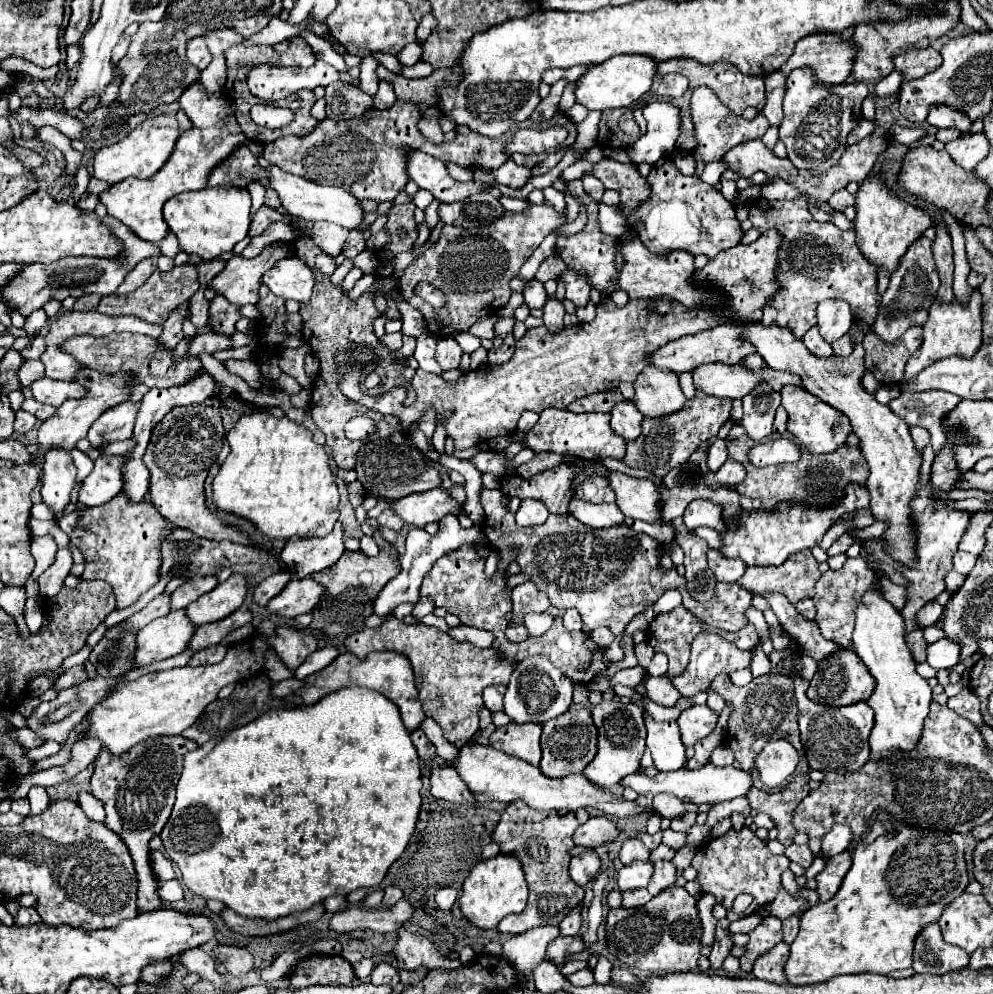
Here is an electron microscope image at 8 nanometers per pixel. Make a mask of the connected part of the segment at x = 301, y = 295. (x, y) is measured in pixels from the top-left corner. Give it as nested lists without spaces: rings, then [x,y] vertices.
[[[293,256],[279,260],[271,270],[267,270],[263,274],[263,284],[279,298],[307,302],[313,294],[315,278],[303,260]]]

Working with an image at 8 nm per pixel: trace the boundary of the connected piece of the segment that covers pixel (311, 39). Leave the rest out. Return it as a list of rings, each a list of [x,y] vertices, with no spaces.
[[[309,33],[305,40],[314,50],[314,54],[318,59],[321,59],[328,64],[334,66],[339,72],[348,72],[349,67],[346,65],[344,59],[337,54],[331,44],[324,38],[315,36],[312,33]]]

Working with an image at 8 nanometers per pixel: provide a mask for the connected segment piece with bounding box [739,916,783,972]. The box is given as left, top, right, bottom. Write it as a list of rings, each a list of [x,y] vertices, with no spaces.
[[[767,916],[761,920],[761,924],[747,934],[749,942],[745,946],[745,954],[739,958],[741,962],[741,970],[743,972],[751,972],[753,962],[763,956],[765,952],[769,952],[783,936],[781,936],[781,920],[775,916]]]

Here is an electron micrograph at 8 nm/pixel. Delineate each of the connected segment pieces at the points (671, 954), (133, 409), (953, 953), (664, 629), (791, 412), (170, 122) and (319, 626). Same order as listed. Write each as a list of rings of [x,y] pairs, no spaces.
[[[671,886],[641,908],[609,910],[605,922],[607,952],[623,966],[641,970],[643,974],[691,972],[699,960],[701,922],[697,916],[695,898],[685,888]]]
[[[123,402],[119,406],[109,408],[97,422],[93,422],[89,430],[89,442],[95,450],[99,450],[103,444],[115,442],[115,440],[127,440],[133,434],[133,422],[137,414],[139,402]]]
[[[927,924],[921,934],[917,934],[913,948],[913,970],[919,974],[947,974],[961,970],[969,964],[969,954],[961,948],[943,942],[939,924]]]
[[[683,605],[653,619],[647,630],[647,642],[655,652],[667,654],[667,676],[677,676],[685,670],[689,664],[691,642],[699,632],[705,632],[705,626]]]
[[[785,386],[781,390],[781,406],[787,410],[789,422],[787,422],[787,432],[791,432],[797,442],[801,446],[805,446],[811,454],[827,454],[827,452],[835,452],[837,446],[843,446],[847,436],[853,432],[849,418],[845,418],[843,412],[835,410],[833,406],[825,404],[823,400],[819,400],[817,396],[809,394],[807,390],[799,388],[799,386]]]
[[[157,116],[157,118],[149,118],[145,120],[141,126],[137,126],[135,130],[131,130],[123,140],[111,144],[111,146],[103,146],[95,152],[95,172],[93,178],[111,184],[117,184],[125,178],[151,178],[155,172],[161,170],[161,166],[169,160],[175,140],[179,138],[177,132],[177,120],[173,116]]]
[[[345,550],[343,556],[327,570],[311,574],[315,582],[319,582],[325,592],[321,594],[321,600],[317,608],[313,608],[313,622],[309,624],[311,630],[319,630],[325,636],[333,638],[339,634],[353,634],[365,628],[365,620],[373,614],[373,600],[383,590],[383,586],[399,574],[399,562],[389,558],[387,554],[379,552],[375,558],[367,558],[363,552],[351,552]]]

